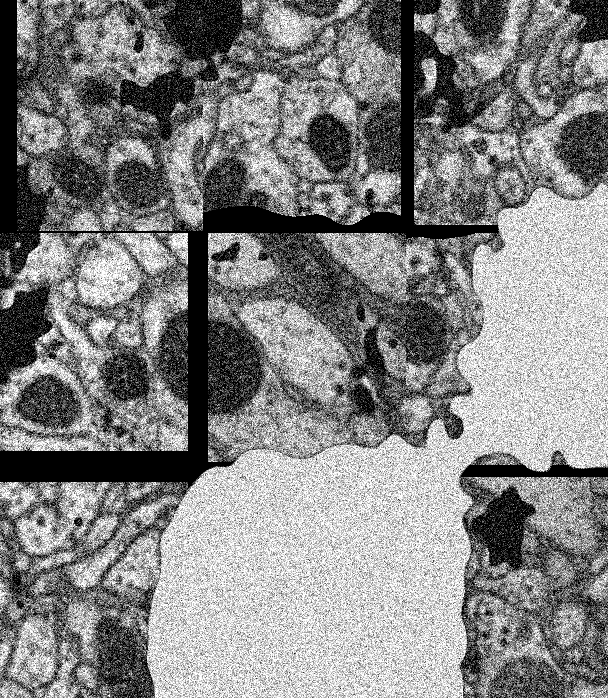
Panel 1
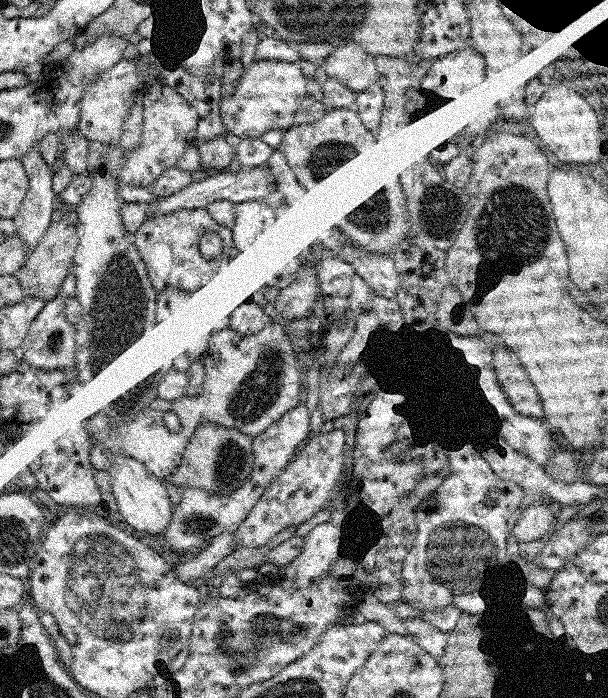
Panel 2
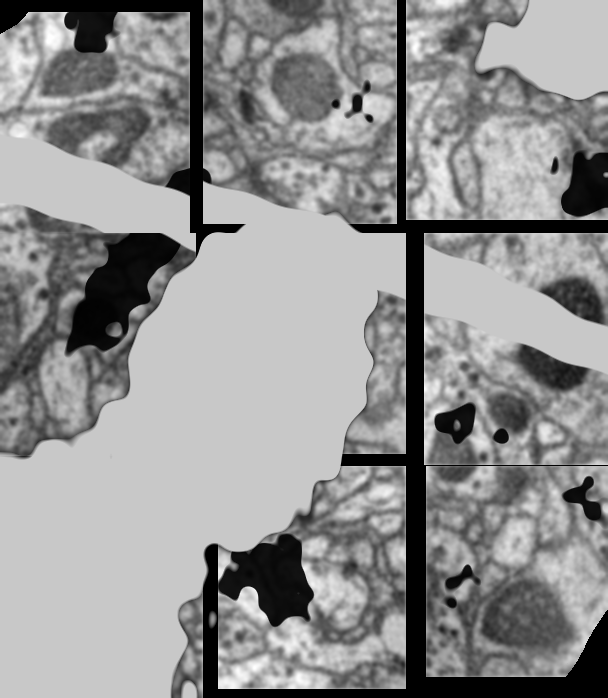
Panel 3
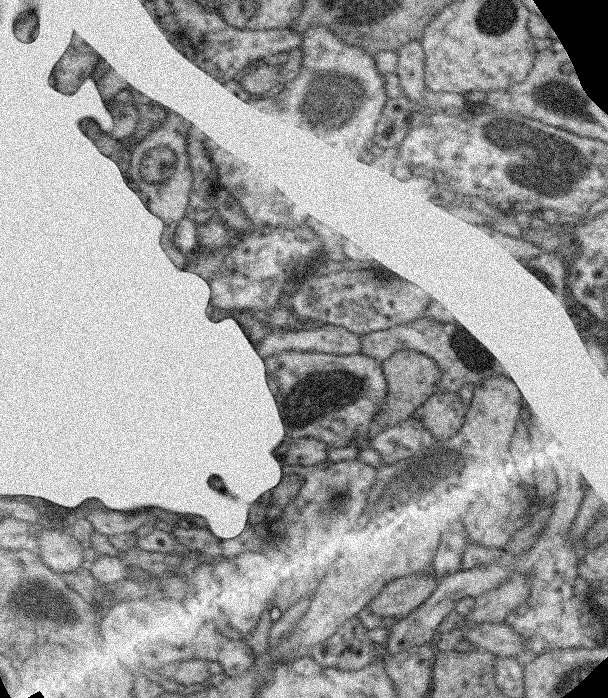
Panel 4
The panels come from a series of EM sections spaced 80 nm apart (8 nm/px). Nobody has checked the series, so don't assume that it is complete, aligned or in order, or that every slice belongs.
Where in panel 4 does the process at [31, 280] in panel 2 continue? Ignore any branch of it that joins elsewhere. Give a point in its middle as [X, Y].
[399, 598]

